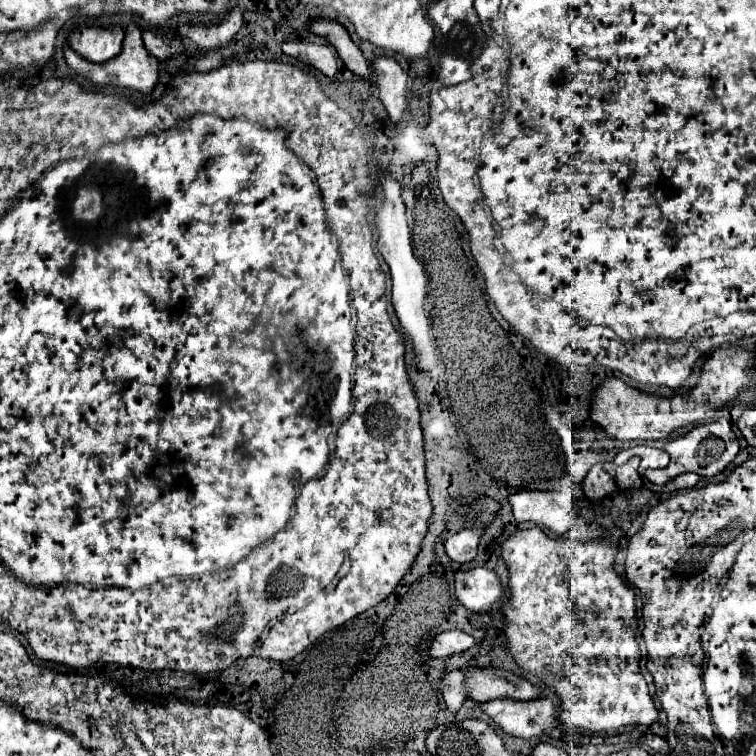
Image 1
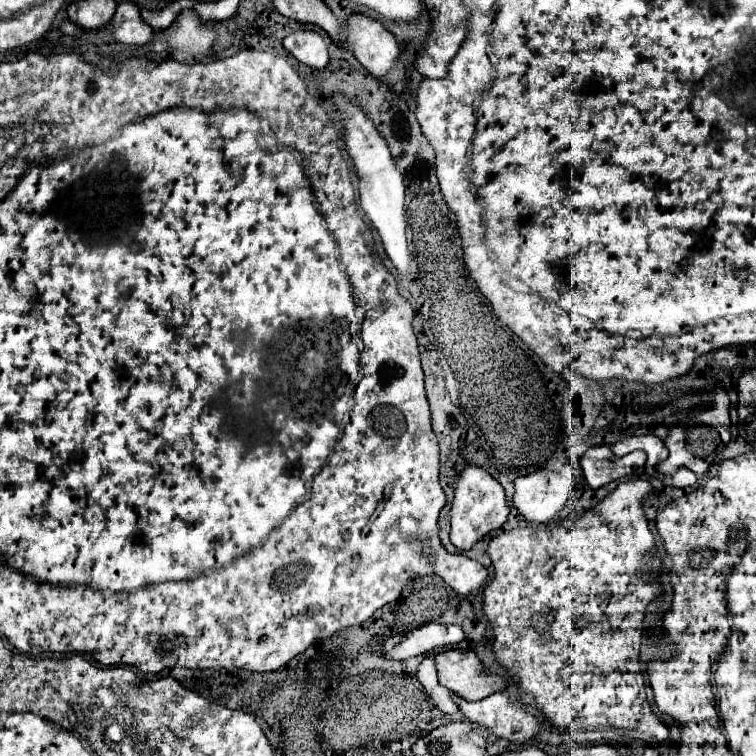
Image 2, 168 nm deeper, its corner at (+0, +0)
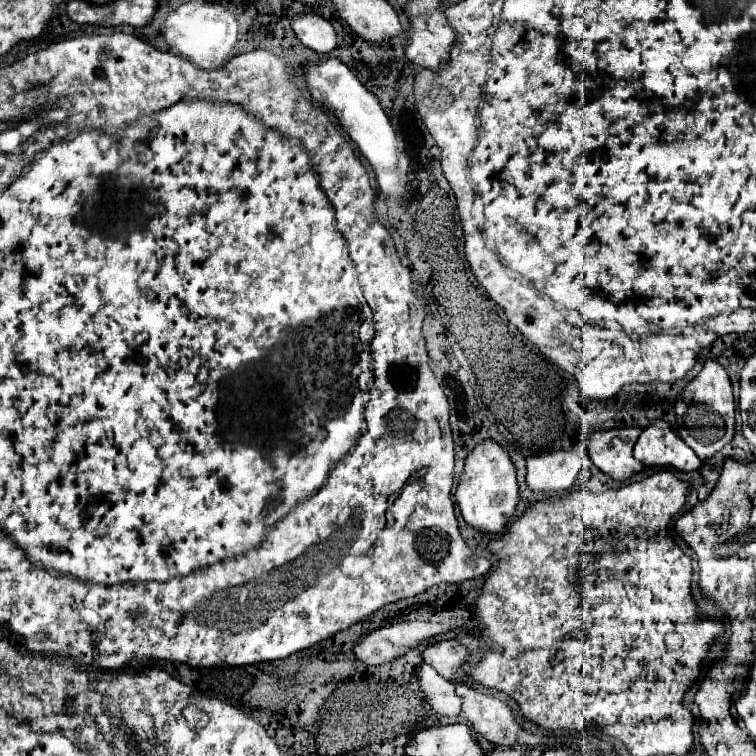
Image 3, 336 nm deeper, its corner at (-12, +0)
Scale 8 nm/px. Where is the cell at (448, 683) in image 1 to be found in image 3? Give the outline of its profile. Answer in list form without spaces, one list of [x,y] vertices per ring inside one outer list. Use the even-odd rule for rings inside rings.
[[[428,663],[420,667],[418,677],[420,677],[420,687],[426,693],[426,699],[434,711],[442,715],[460,715],[462,701],[454,693],[454,683],[440,677],[436,669],[432,669]]]

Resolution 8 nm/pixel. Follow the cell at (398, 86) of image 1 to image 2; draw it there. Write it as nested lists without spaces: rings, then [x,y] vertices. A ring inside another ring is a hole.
[[[352,13],[346,19],[346,33],[348,47],[374,77],[382,77],[392,69],[400,49],[396,37],[380,21]]]

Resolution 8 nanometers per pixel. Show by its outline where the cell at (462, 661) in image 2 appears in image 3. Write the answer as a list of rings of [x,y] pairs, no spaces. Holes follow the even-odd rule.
[[[448,639],[448,641],[440,641],[436,645],[430,645],[422,653],[422,657],[428,665],[432,665],[448,681],[462,683],[462,673],[464,673],[462,667],[468,661],[470,653],[460,641]]]

